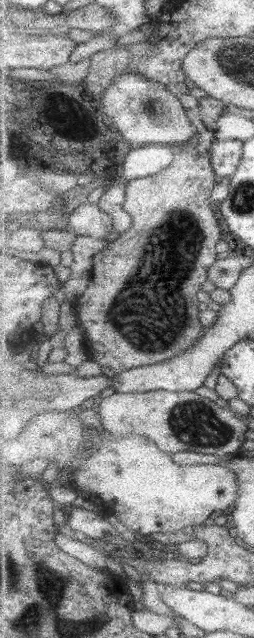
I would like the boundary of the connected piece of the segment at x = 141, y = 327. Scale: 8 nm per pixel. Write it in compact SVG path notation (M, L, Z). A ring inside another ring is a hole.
M188 144L176 148L175 158L171 166L165 168L163 172L159 172L159 174L155 174L155 176L146 176L145 178L130 180L129 184L126 185L125 200L122 207L132 216L131 228L123 232L123 234L120 234L120 236L110 244L109 248L106 248L103 252L99 252L99 254L94 256L93 279L87 291L83 296L78 298L79 306L77 306L77 308L79 308L79 321L77 322L77 326L79 326L79 329L81 329L85 335L90 359L98 363L109 378L113 378L123 371L146 365L161 364L161 362L167 362L167 360L171 360L171 358L175 358L175 356L181 356L181 354L185 354L187 350L195 348L195 344L206 334L205 327L201 326L201 322L199 322L201 302L197 300L196 296L199 294L199 291L201 291L201 286L207 282L210 268L217 262L217 244L219 244L222 238L221 236L223 236L223 232L221 232L221 228L219 228L219 222L217 222L217 218L215 218L215 214L213 214L213 208L211 208L211 192L213 192L213 188L215 188L215 184L219 179L210 156L207 153L200 153L197 147L189 147ZM159 230L165 230L165 232L163 232L161 236L157 236Z

